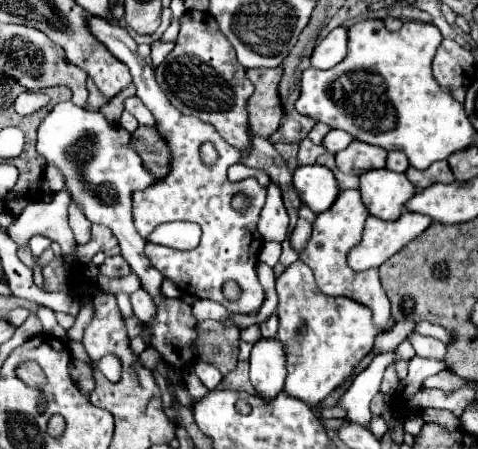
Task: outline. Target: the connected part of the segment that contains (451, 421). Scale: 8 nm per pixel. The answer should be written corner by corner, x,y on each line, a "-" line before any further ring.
435,408
424,410
422,418
424,422
437,422
437,424
441,424
447,430
455,430
459,426
459,420
449,410
435,410

